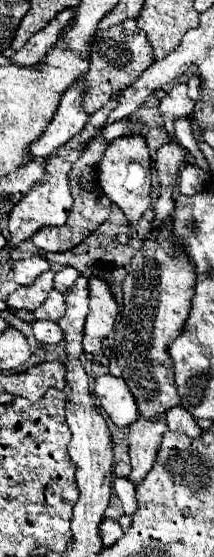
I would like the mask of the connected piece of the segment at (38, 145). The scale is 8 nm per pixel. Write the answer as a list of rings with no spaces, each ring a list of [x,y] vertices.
[[[80,80],[62,94],[62,100],[54,118],[50,120],[42,136],[30,142],[28,156],[26,156],[28,160],[50,156],[54,148],[62,148],[70,138],[74,138],[86,126],[88,116],[82,110],[82,94],[84,94],[84,86]]]

